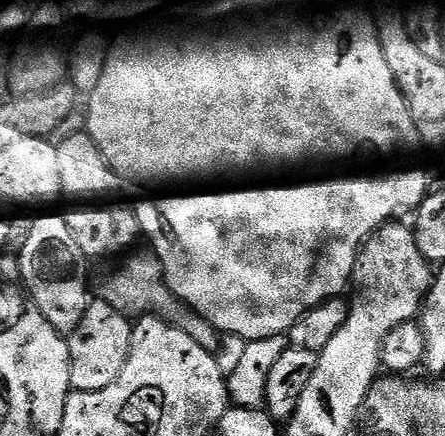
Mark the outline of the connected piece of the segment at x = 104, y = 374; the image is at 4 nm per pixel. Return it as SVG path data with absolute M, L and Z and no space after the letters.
M95 299L88 304L81 323L77 323L77 327L67 337L69 359L71 360L69 375L71 376L71 388L74 392L101 391L105 387L109 387L109 383L113 383L113 379L117 379L117 375L121 375L121 367L125 367L125 359L129 359L132 328L132 322L125 315L113 311L113 307L109 307L109 303L105 303L101 299Z

